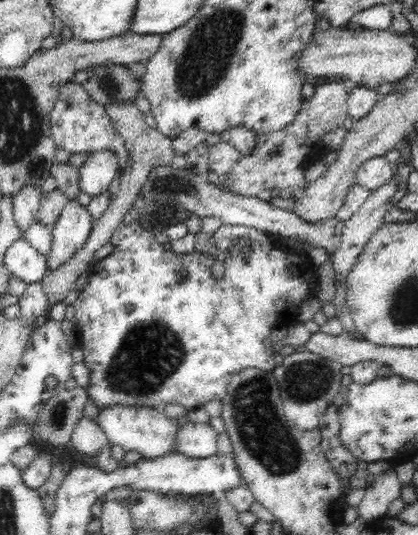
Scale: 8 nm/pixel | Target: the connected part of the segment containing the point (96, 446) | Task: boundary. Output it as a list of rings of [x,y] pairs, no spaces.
[[[82,416],[74,426],[71,437],[72,448],[84,456],[96,457],[102,447],[110,449],[110,441],[96,420]]]

